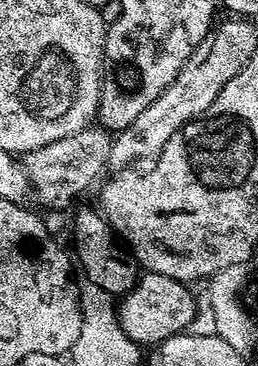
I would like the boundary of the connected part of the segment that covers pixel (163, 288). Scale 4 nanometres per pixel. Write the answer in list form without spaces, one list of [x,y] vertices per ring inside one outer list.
[[[144,270],[138,276],[134,287],[122,296],[120,303],[123,304],[118,304],[119,325],[128,338],[138,345],[145,345],[145,343],[158,345],[169,337],[186,332],[191,327],[190,323],[195,319],[195,299],[191,296],[191,290],[192,288],[188,284],[177,281],[173,277],[165,277],[156,271]]]

